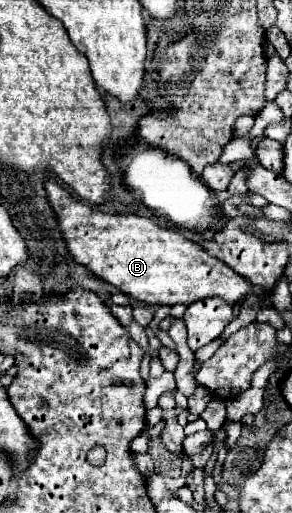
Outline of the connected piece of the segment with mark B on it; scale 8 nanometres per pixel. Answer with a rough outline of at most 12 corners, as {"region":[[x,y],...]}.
{"region":[[46,192],[74,260],[126,296],[234,306],[246,278],[170,228]]}

